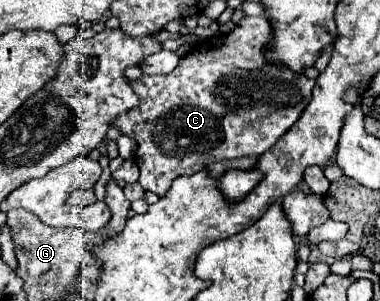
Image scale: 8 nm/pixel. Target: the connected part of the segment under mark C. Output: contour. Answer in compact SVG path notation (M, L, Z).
M247 16L235 26L235 30L213 36L211 42L195 46L179 60L177 68L171 74L141 76L135 80L133 90L137 90L141 106L137 106L137 110L129 110L129 114L119 114L111 122L139 144L135 152L135 162L141 168L139 184L159 196L171 188L171 182L175 178L195 174L215 160L243 158L253 154L259 156L267 152L277 142L277 138L295 124L311 98L315 80L265 58L269 46L275 42L269 18Z

